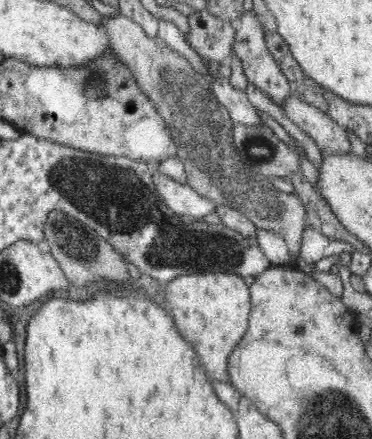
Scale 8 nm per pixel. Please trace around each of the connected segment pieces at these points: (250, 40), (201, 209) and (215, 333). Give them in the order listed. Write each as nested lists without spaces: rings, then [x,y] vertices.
[[[253,9],[246,10],[246,14],[236,24],[231,50],[234,50],[234,56],[238,56],[242,60],[242,68],[244,68],[244,74],[248,78],[247,82],[250,82],[256,88],[260,88],[262,92],[266,92],[272,98],[274,104],[284,106],[284,102],[292,95],[291,88],[288,79],[285,78],[275,60],[271,58],[271,54],[269,54],[267,46],[263,42],[263,32],[264,27],[258,21]]]
[[[154,168],[151,175],[159,196],[175,215],[202,220],[203,217],[218,212],[218,207],[210,199],[198,194],[190,185],[180,184]]]
[[[200,272],[184,273],[164,285],[168,310],[182,338],[196,349],[209,376],[231,385],[227,375],[227,356],[248,332],[251,309],[249,282],[238,273]]]

